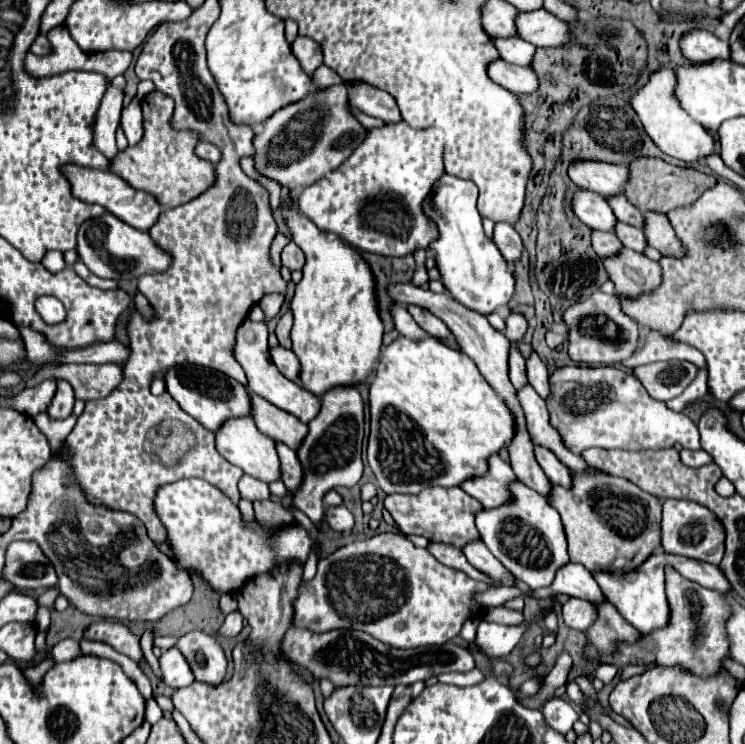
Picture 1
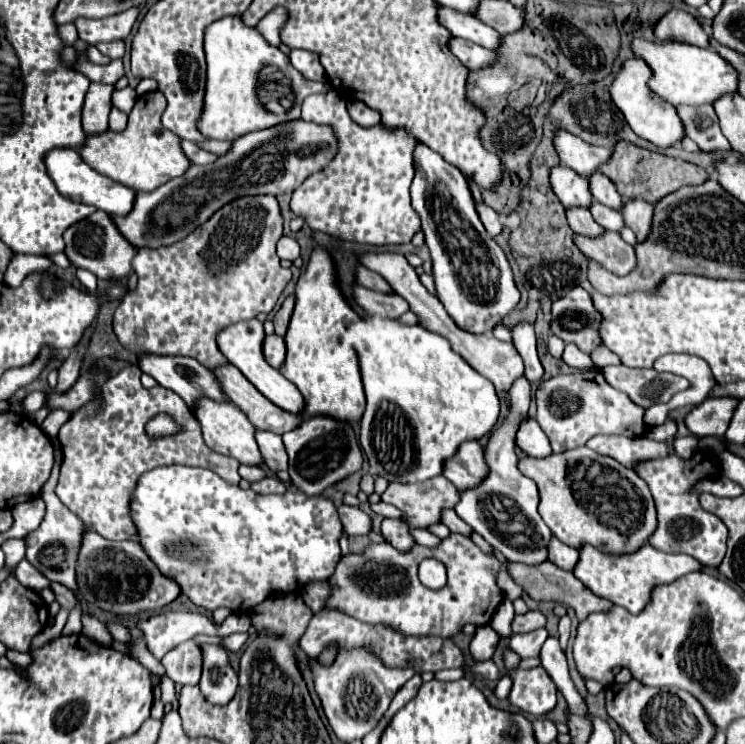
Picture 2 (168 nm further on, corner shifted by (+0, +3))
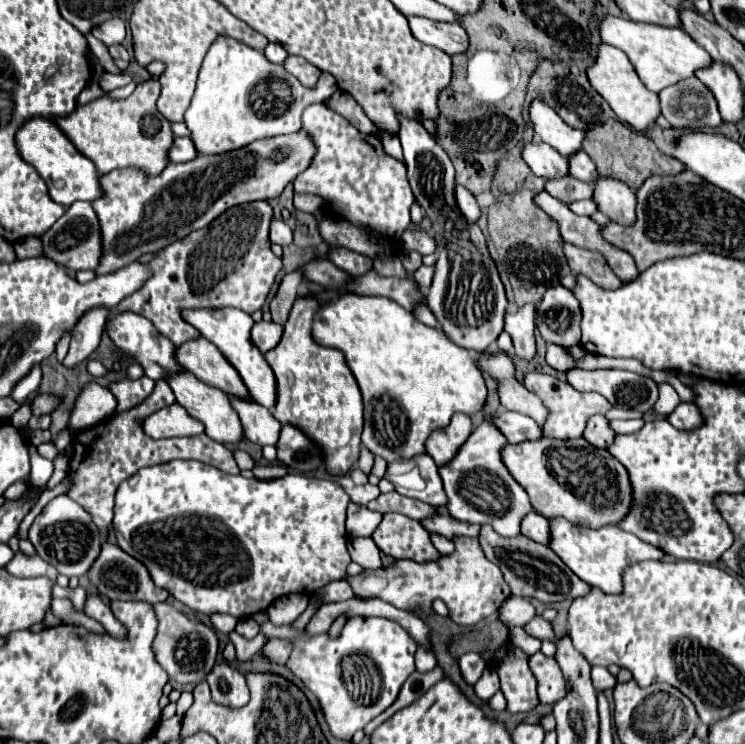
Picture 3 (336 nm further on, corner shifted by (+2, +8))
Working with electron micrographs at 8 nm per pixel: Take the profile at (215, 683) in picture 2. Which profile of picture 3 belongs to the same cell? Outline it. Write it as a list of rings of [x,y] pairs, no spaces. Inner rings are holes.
[[[228,662],[216,664],[206,676],[206,682],[212,690],[212,700],[230,708],[240,708],[248,702],[248,686],[244,674],[238,672]]]

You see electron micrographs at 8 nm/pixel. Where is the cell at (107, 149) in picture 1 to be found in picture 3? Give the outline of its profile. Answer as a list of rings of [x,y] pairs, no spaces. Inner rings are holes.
[[[114,18],[114,20],[108,20],[104,24],[98,24],[96,28],[92,28],[92,36],[96,36],[100,42],[104,42],[106,46],[112,46],[112,44],[120,44],[126,36],[126,26],[124,26],[124,20],[120,18]]]

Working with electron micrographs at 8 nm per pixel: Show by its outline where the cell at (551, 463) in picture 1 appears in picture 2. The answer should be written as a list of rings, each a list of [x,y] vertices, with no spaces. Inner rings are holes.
[[[528,417],[518,433],[516,433],[516,445],[530,457],[548,457],[552,453],[550,449],[550,441],[546,437],[546,433],[542,431],[542,427],[538,425],[538,421],[534,421],[532,417]]]

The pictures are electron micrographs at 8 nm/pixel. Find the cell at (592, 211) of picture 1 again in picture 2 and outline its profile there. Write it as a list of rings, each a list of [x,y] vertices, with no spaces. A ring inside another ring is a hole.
[[[556,165],[550,171],[550,187],[564,207],[590,207],[592,195],[588,189],[588,179],[574,173],[566,165]]]

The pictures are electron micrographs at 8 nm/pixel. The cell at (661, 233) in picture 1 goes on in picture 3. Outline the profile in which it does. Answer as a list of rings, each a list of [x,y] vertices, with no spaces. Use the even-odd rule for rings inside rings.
[[[600,178],[594,184],[594,200],[612,222],[624,226],[636,222],[636,192],[630,186],[612,178]]]

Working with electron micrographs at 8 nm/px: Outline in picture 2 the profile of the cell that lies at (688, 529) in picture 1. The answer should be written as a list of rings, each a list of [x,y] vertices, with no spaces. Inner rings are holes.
[[[668,439],[666,445],[668,445],[666,457],[634,463],[634,469],[648,483],[656,501],[658,529],[650,535],[648,543],[654,549],[660,549],[666,553],[686,553],[694,557],[702,567],[718,567],[726,553],[728,529],[724,527],[722,519],[718,519],[714,513],[708,513],[700,507],[700,501],[698,501],[700,493],[694,493],[694,487],[702,479],[712,479],[722,475],[720,459],[710,449],[696,449],[692,457],[682,459],[674,453],[672,439]]]

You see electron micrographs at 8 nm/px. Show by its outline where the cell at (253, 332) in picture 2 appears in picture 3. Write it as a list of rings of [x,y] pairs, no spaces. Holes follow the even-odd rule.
[[[220,308],[220,310],[184,310],[182,316],[186,320],[190,320],[190,324],[194,328],[200,330],[200,334],[210,340],[224,356],[226,360],[238,370],[240,378],[244,380],[250,396],[254,398],[256,404],[266,406],[270,412],[276,406],[278,400],[278,386],[276,386],[276,376],[272,372],[272,368],[268,366],[266,358],[262,356],[262,352],[252,344],[250,338],[250,330],[254,326],[254,320],[250,314],[236,310],[236,308]]]

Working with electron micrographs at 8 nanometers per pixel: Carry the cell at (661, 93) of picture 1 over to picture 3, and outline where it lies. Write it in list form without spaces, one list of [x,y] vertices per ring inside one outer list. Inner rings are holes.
[[[600,44],[598,60],[594,66],[588,68],[588,80],[590,80],[592,88],[610,104],[610,108],[616,112],[620,122],[632,126],[636,132],[648,130],[656,122],[656,118],[662,114],[658,94],[644,88],[636,70],[632,68],[632,62],[628,60],[628,56],[624,56],[624,52],[614,46]]]

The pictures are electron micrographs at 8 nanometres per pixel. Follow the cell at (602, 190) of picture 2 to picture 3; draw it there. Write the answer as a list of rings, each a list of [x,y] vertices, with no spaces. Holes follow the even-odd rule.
[[[578,152],[576,156],[570,156],[570,176],[586,182],[586,184],[596,184],[596,180],[600,178],[596,164],[586,156],[586,152]]]

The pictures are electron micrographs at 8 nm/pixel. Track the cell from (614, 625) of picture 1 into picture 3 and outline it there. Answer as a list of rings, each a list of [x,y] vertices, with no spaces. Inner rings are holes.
[[[482,526],[480,544],[482,544],[484,554],[488,556],[488,560],[496,562],[498,568],[502,570],[504,580],[508,582],[514,596],[536,598],[536,600],[540,600],[544,604],[552,604],[552,602],[556,604],[556,602],[560,602],[560,584],[570,586],[570,596],[572,598],[586,596],[592,590],[586,582],[582,582],[580,578],[574,576],[574,572],[554,554],[552,548],[544,548],[542,544],[536,544],[534,540],[528,540],[526,536],[502,538],[492,528]]]

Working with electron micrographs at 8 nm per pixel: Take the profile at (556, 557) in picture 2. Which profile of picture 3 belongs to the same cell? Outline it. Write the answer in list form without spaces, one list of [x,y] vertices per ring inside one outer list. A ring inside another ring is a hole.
[[[530,512],[524,518],[522,534],[528,536],[528,538],[532,538],[538,544],[544,544],[544,546],[550,546],[550,542],[552,542],[552,534],[550,534],[548,520],[544,520],[544,516],[540,516],[538,512]]]

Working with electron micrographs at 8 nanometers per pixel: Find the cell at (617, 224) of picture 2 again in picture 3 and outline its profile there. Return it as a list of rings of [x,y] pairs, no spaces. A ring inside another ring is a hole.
[[[580,200],[576,204],[570,204],[568,206],[574,214],[580,214],[580,216],[592,216],[594,212],[598,212],[598,206],[594,200]]]

